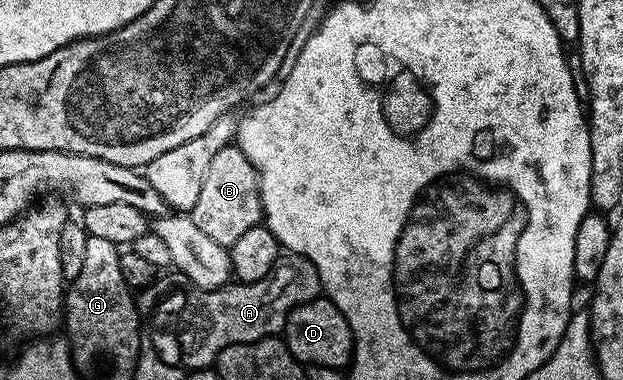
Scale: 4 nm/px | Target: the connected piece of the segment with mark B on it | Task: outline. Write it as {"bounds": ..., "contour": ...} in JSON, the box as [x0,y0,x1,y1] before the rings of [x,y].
{"bounds":[192,144,263,247],"contour":[[[236,144],[220,148],[208,164],[208,176],[204,176],[204,185],[200,188],[200,200],[196,200],[196,208],[192,217],[201,230],[216,244],[231,247],[248,232],[248,228],[259,225],[263,221],[262,193],[258,187],[256,168],[244,156],[244,152]]]}

